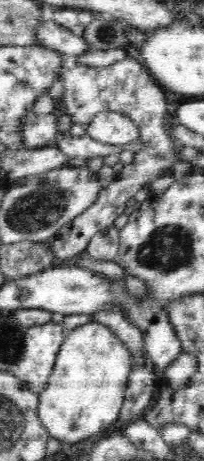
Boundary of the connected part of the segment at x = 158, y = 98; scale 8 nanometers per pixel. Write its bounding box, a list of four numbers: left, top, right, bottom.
[46,56,182,259]

